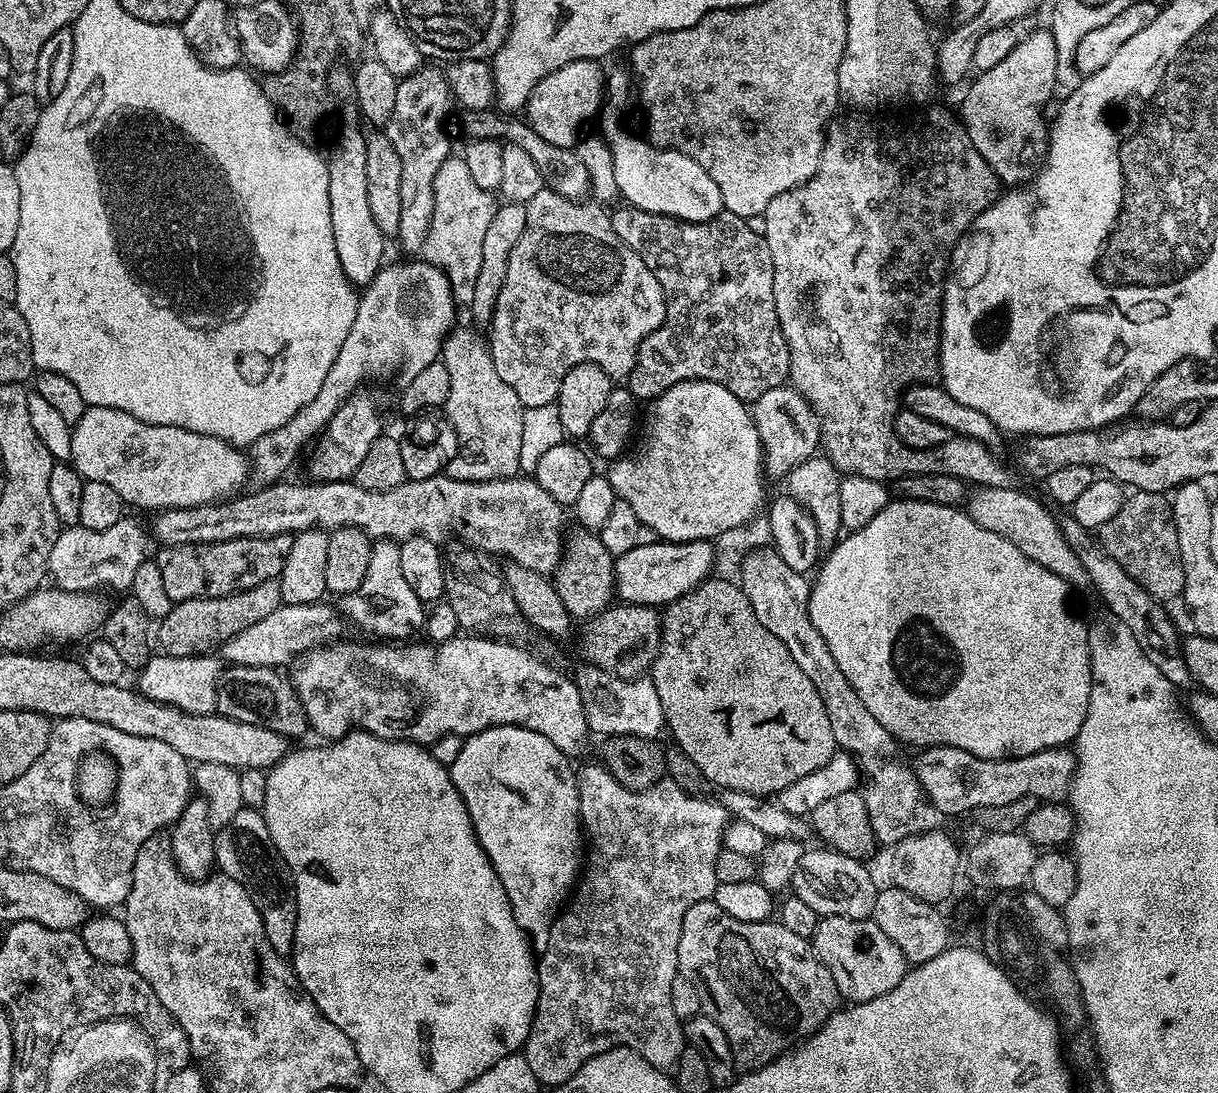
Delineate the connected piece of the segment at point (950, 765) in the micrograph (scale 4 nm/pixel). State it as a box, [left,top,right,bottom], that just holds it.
[914,744,1077,817]

